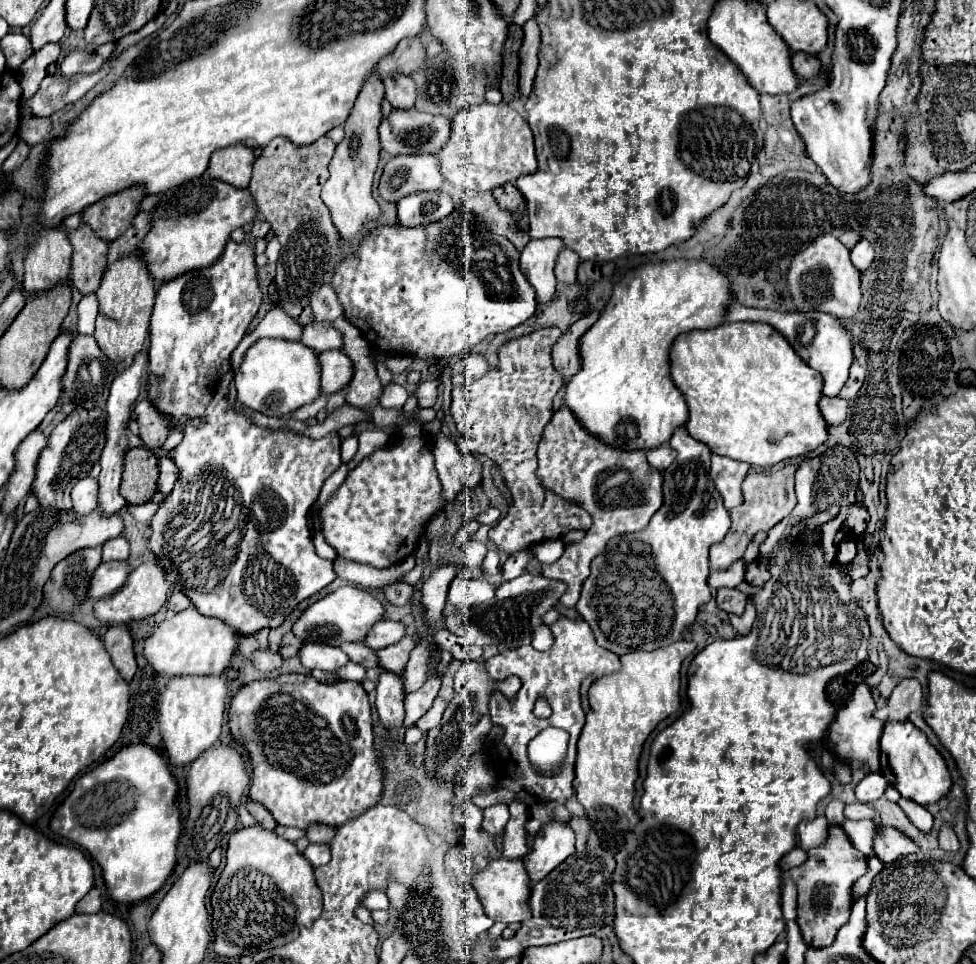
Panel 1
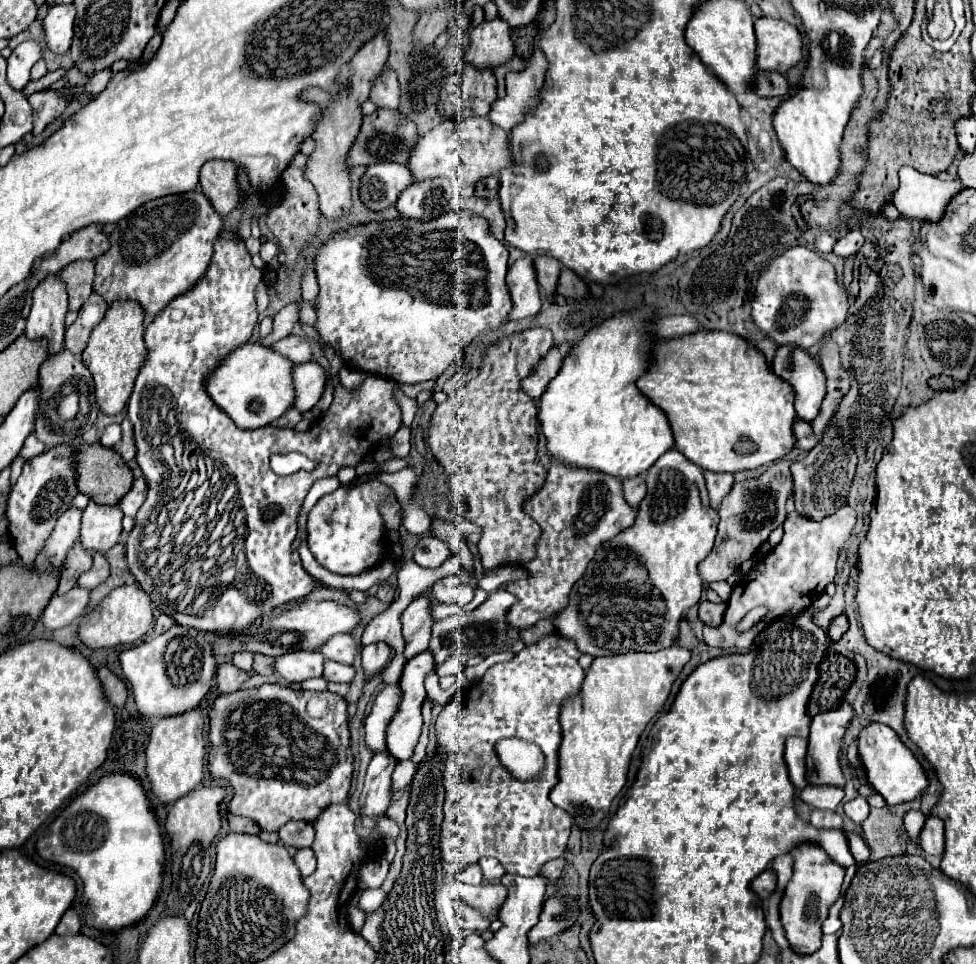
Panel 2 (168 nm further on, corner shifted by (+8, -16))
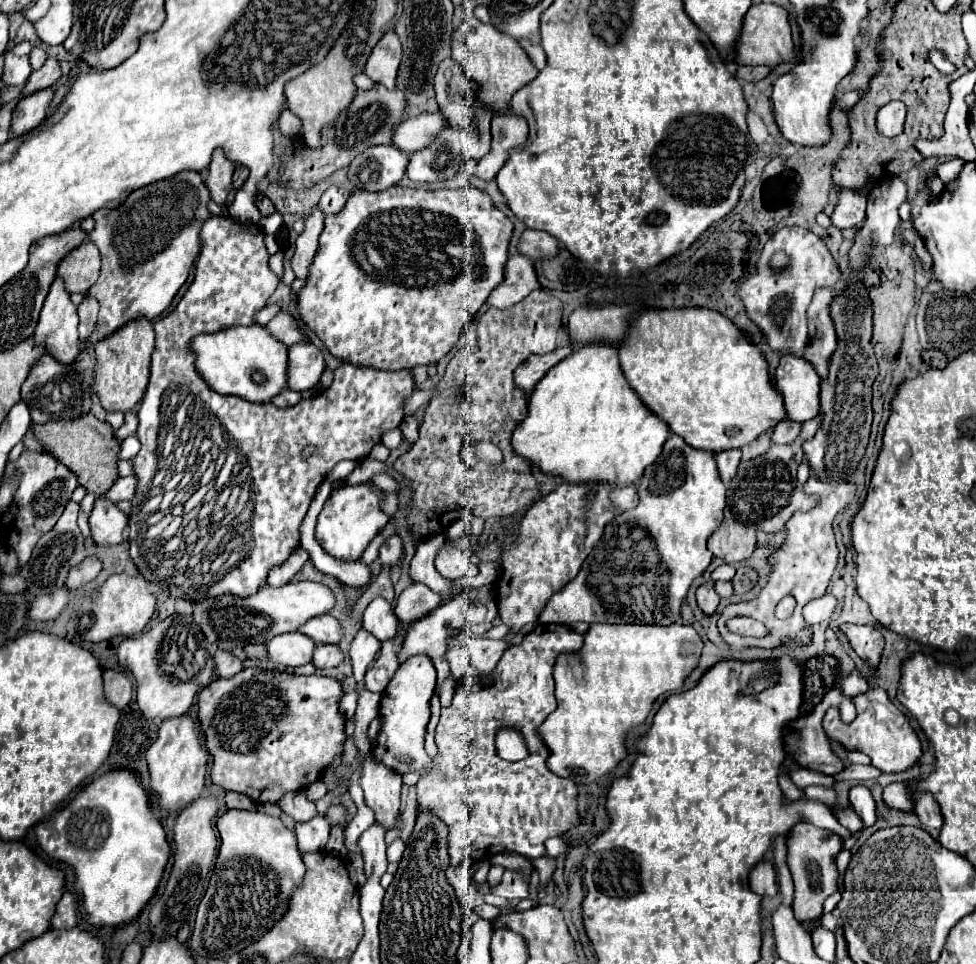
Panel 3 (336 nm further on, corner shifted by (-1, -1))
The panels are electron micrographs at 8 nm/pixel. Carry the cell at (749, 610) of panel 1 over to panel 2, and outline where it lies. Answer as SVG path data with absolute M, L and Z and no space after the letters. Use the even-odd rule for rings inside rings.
M851 506L839 508L835 514L823 518L821 522L807 520L799 516L799 512L791 512L785 520L785 534L783 540L739 582L733 586L731 598L727 602L727 610L723 616L723 624L719 628L705 626L703 636L709 646L725 648L725 650L747 650L755 636L763 630L765 622L755 624L747 632L739 632L737 624L743 616L753 608L767 608L769 616L797 616L799 612L807 610L815 598L825 592L825 586L835 578L837 572L837 558L839 550L851 538L853 528L857 524L857 514Z

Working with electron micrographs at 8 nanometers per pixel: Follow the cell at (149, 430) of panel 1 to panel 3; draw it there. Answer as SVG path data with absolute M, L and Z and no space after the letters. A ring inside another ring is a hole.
M128 411L128 413L126 413L126 421L124 421L124 425L122 425L118 431L114 431L114 433L116 433L116 439L124 441L126 437L134 435L136 429L138 429L138 417L136 417L134 411Z

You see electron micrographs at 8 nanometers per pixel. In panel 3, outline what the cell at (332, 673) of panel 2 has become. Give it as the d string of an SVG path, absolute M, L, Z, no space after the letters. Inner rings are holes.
M316 645L316 653L312 655L312 665L316 669L336 667L342 661L342 651L338 645Z

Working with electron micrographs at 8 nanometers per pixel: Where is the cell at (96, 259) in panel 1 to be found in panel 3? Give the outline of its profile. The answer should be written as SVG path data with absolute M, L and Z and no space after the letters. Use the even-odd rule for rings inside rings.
M84 241L76 249L72 249L58 265L58 275L66 283L68 293L82 293L96 283L100 273L100 253L96 245Z

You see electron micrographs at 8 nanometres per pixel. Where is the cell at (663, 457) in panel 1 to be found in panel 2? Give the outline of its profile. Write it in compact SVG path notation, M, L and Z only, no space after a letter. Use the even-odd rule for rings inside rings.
M633 476L631 480L625 480L623 482L623 490L625 490L625 500L631 504L631 506L637 506L645 492L647 492L647 484L645 484L645 476Z

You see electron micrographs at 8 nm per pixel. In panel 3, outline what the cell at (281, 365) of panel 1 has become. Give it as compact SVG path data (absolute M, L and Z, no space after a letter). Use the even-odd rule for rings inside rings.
M236 325L216 333L200 333L190 341L190 349L196 357L196 371L216 393L238 395L252 403L266 403L286 389L288 347L276 341L262 325Z

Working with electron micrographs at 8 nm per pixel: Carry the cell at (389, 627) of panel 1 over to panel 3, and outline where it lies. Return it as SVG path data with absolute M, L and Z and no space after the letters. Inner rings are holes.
M322 613L320 617L306 621L304 625L300 625L298 631L308 635L310 639L314 639L316 643L340 643L340 639L342 639L340 621L328 613Z

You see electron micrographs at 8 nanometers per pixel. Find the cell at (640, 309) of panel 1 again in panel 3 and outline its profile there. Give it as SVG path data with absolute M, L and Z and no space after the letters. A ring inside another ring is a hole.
M594 343L574 351L570 357L554 365L544 381L536 385L530 393L528 417L520 421L520 429L512 435L512 447L522 457L528 457L528 461L532 461L542 473L560 477L570 485L604 483L612 487L628 487L636 485L644 469L656 461L668 435L668 425L656 419L624 381L618 365L618 349Z

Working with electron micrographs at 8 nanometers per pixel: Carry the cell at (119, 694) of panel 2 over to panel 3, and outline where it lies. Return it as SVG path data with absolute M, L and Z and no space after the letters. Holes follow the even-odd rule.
M104 671L104 693L106 693L106 701L122 711L132 699L130 677L120 671Z

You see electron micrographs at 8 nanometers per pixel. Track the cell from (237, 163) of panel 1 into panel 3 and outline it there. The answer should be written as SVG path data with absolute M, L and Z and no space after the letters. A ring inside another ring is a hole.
M216 149L208 165L206 187L210 191L210 197L220 205L224 205L228 201L228 195L232 193L232 173L234 173L234 163L226 159L222 149Z

